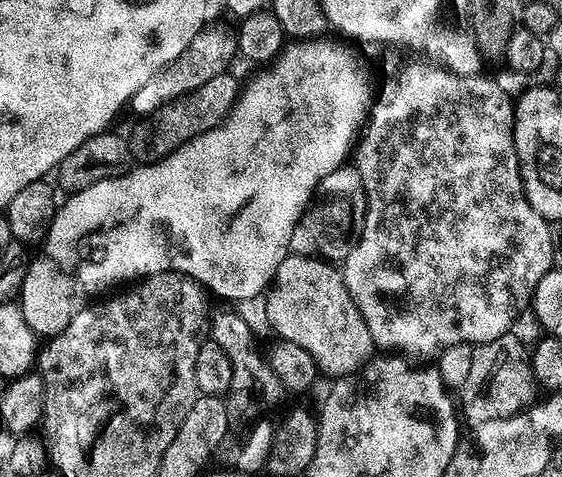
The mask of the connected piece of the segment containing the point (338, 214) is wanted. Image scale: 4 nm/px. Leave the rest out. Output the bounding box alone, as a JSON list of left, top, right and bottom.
[304,166,366,261]

